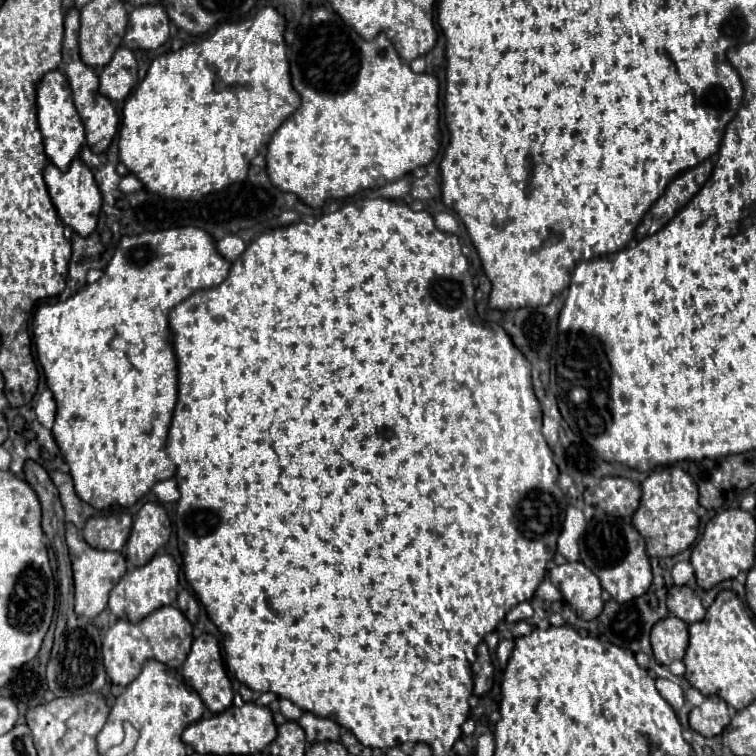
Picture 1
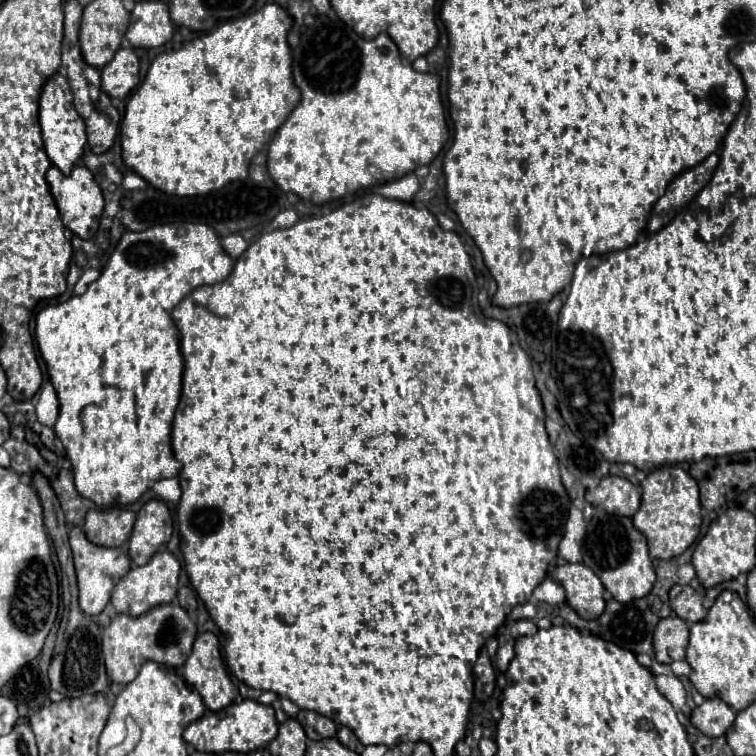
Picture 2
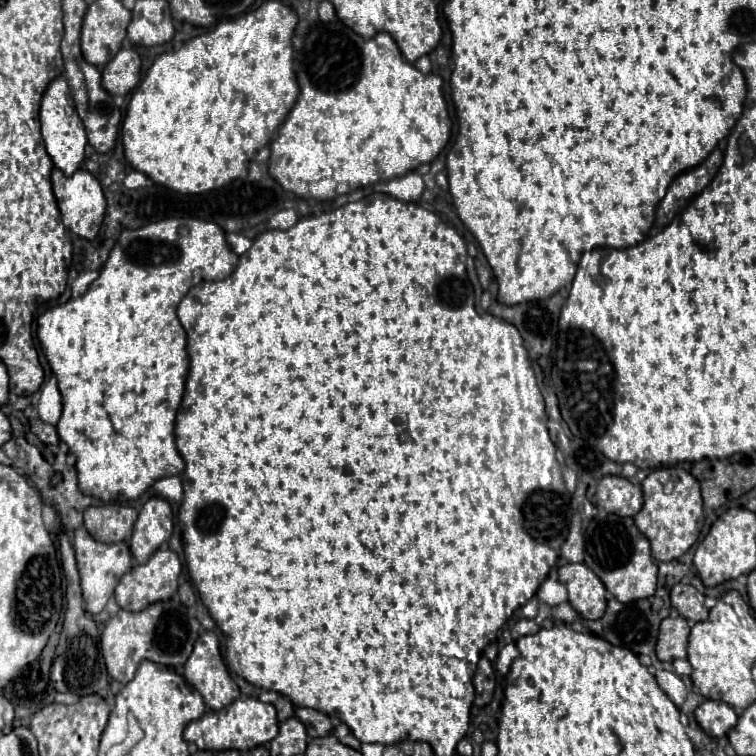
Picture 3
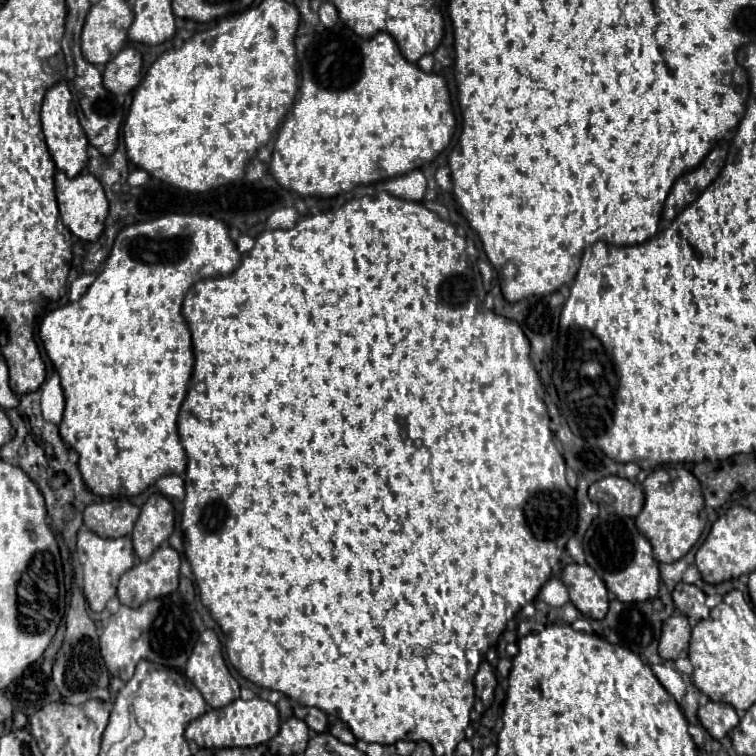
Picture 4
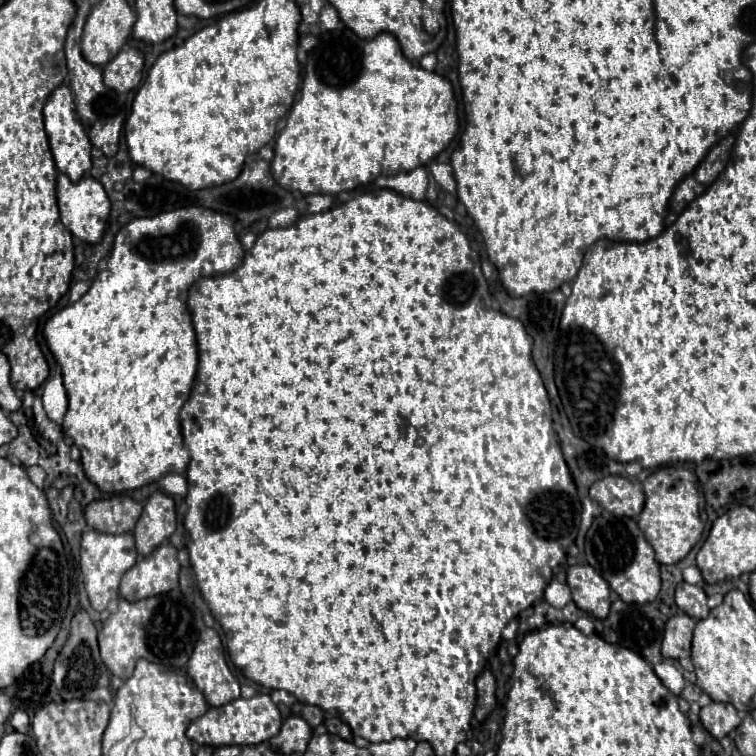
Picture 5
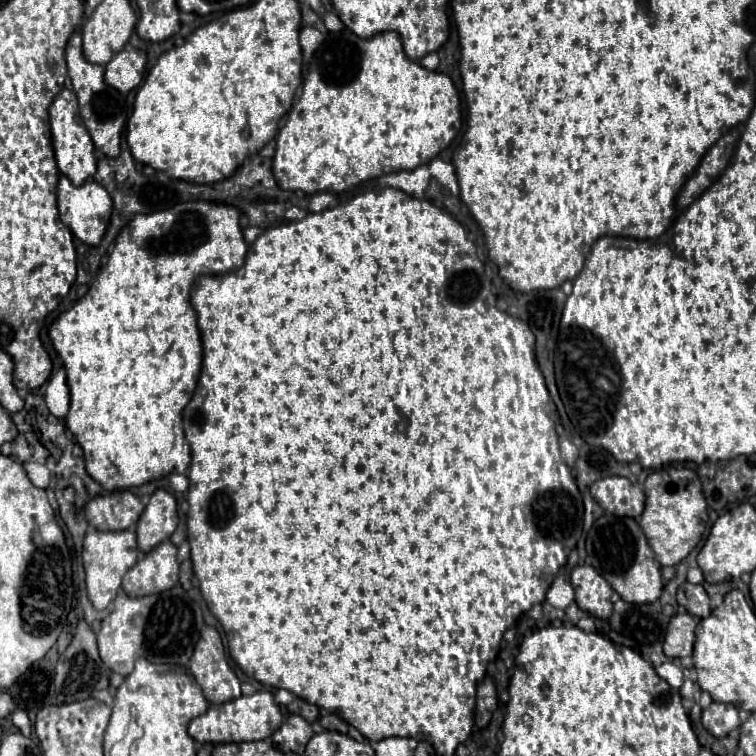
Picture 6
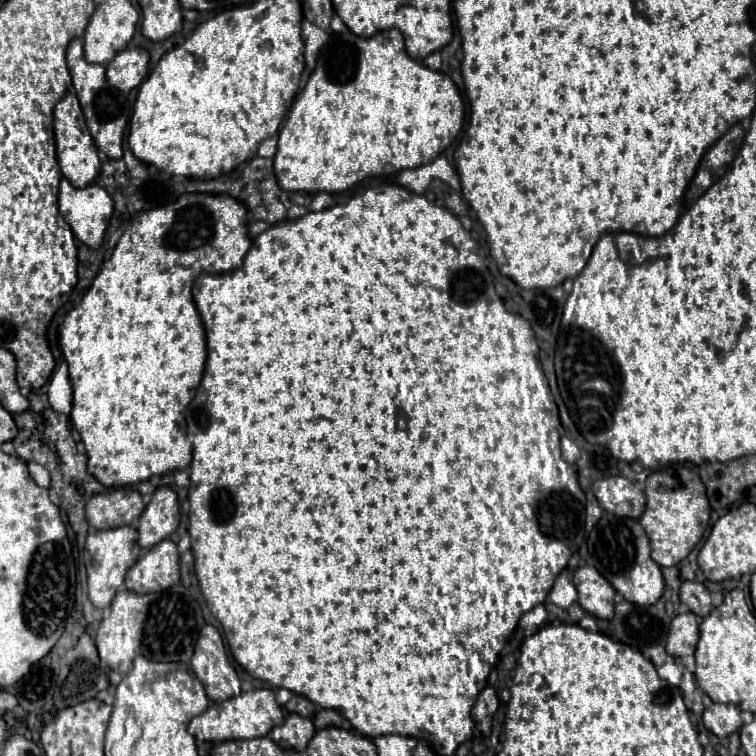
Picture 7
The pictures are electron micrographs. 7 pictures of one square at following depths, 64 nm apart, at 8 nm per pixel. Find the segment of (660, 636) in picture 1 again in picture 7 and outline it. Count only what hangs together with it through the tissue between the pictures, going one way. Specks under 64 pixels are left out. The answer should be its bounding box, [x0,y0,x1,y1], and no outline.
[666,614,700,656]

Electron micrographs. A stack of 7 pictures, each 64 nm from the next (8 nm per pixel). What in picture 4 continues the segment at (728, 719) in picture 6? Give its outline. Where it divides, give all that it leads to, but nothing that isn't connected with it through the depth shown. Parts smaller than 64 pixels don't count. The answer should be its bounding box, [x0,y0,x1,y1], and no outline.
[698,700,738,740]

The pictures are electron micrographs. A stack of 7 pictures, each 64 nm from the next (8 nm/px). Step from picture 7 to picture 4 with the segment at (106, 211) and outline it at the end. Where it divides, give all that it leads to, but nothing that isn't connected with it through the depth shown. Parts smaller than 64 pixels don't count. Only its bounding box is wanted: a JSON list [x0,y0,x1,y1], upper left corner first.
[56,172,108,240]

